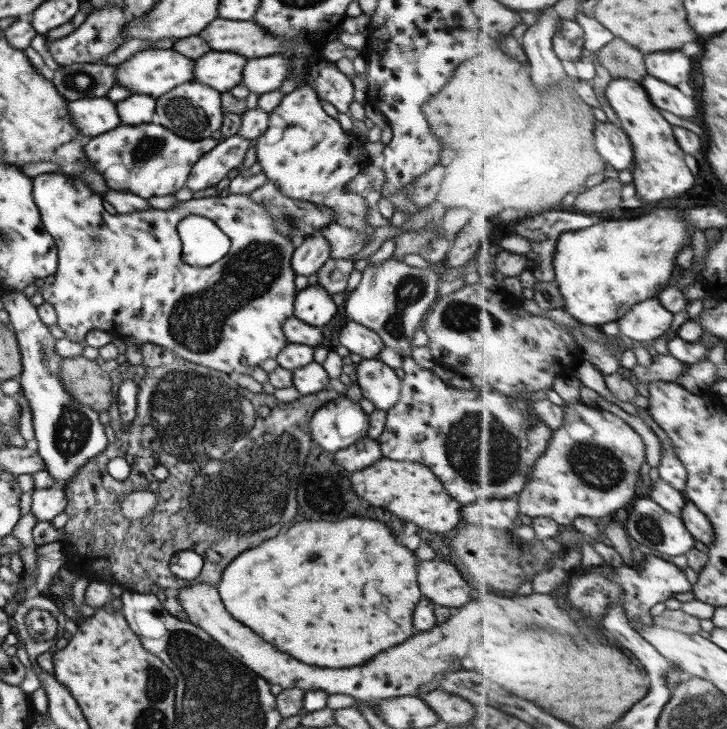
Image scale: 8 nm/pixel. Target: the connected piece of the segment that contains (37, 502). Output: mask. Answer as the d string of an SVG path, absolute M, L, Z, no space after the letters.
M59 486L33 489L30 513L37 521L50 521L64 511L66 503L63 489Z

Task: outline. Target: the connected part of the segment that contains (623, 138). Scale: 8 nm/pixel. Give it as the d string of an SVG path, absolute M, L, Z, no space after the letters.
M597 122L595 130L596 145L601 157L616 170L633 168L634 145L619 126L611 122Z

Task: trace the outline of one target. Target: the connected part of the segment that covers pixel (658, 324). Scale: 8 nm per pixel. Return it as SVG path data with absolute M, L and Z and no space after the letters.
M649 298L632 307L627 316L617 321L619 334L623 334L635 341L652 342L655 338L663 336L671 324L673 313L662 304L658 298Z

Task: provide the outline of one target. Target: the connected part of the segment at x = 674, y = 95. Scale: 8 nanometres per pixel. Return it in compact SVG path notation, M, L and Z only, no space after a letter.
M647 74L641 81L641 84L650 93L651 102L667 112L673 112L681 118L693 118L697 120L697 112L699 112L700 104L697 104L697 100L693 96L685 96L679 88L671 84L665 84L661 82L659 78L653 78L651 74Z

